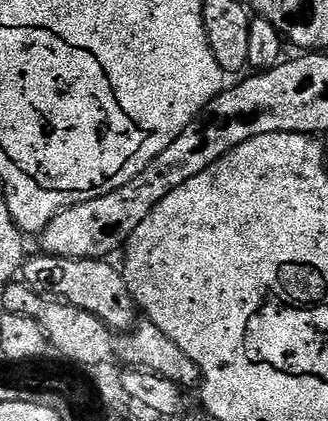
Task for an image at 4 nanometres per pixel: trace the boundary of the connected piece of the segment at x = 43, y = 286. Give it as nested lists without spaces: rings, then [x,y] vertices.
[[[50,253],[31,255],[23,264],[23,281],[35,291],[49,294],[63,301],[86,309],[98,316],[115,331],[129,331],[137,323],[138,307],[130,296],[125,273],[108,258],[72,259],[65,254],[54,256]]]

